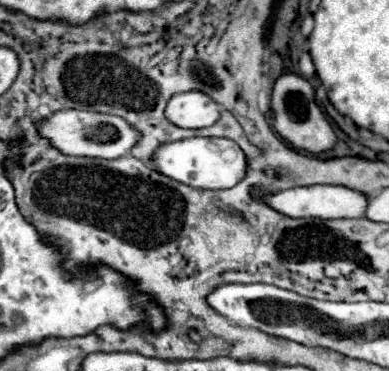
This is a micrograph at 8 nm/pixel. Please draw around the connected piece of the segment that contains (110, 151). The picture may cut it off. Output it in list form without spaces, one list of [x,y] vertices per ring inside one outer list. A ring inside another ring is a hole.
[[[59,110],[35,124],[41,138],[45,138],[53,148],[65,156],[91,156],[91,158],[119,158],[129,152],[139,140],[139,132],[131,130],[127,122],[119,116],[85,112],[85,110]]]

